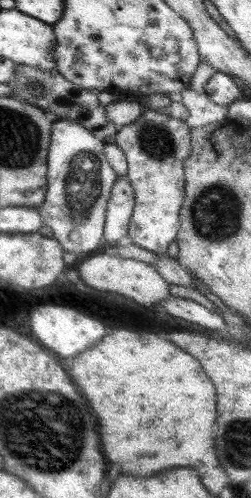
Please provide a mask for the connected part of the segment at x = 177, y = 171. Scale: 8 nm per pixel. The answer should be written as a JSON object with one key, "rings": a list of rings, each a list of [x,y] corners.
{"rings":[[[142,109],[140,116],[130,122],[128,126],[122,126],[114,134],[115,145],[124,153],[127,162],[127,177],[129,184],[134,189],[134,204],[127,228],[127,243],[134,244],[149,250],[156,255],[166,253],[169,242],[174,240],[178,228],[180,228],[179,208],[183,199],[184,175],[183,162],[190,152],[189,128],[180,120],[171,118],[152,109]]]}

